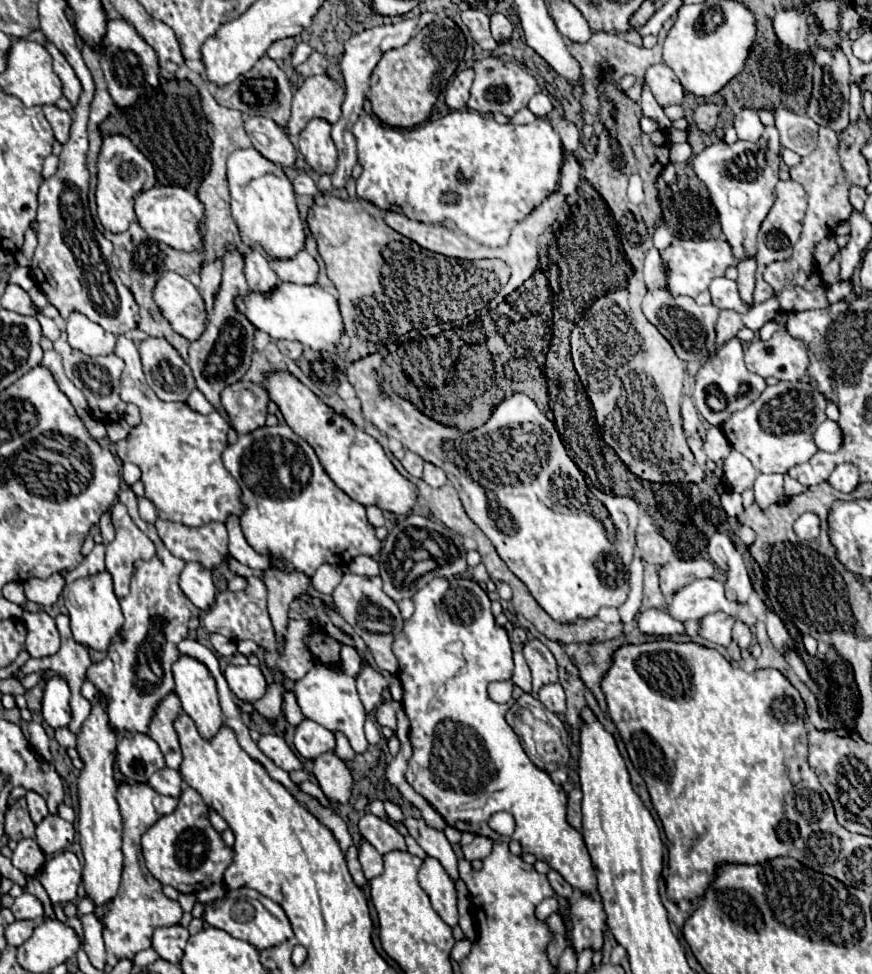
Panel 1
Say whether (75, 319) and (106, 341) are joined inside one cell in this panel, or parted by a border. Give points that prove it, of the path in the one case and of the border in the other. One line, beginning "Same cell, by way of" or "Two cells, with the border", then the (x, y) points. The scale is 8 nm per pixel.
Same cell, by way of (90, 331)

